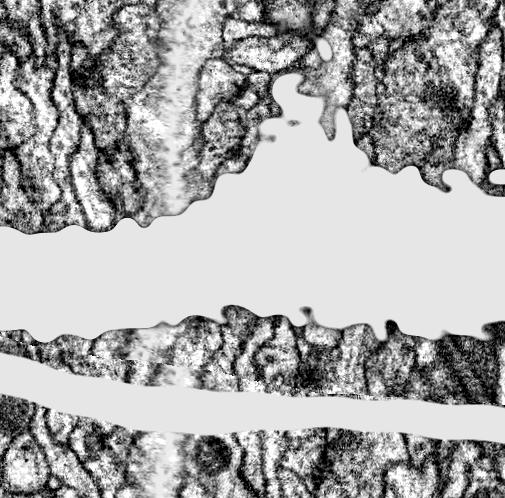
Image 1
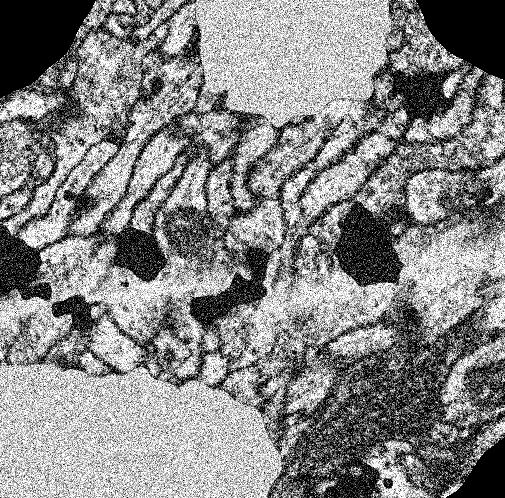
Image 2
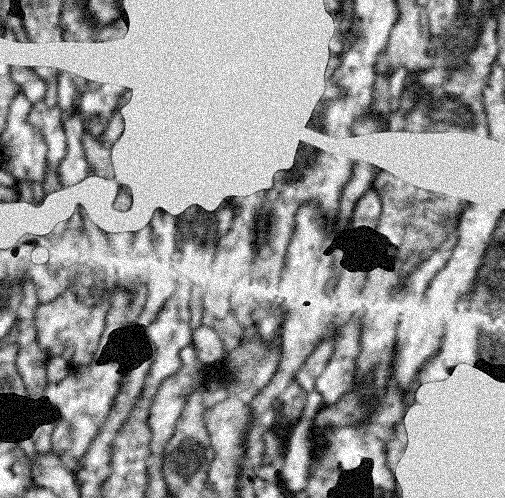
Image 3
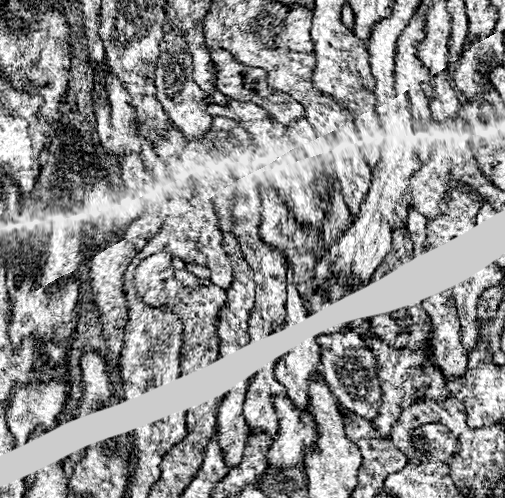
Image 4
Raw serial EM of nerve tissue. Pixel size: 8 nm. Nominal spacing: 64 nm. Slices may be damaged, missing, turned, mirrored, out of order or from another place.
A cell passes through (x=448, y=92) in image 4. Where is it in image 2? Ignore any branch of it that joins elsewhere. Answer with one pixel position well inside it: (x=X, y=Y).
(x=44, y=167)

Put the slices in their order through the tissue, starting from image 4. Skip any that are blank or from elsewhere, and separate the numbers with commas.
4, 2, 1, 3

